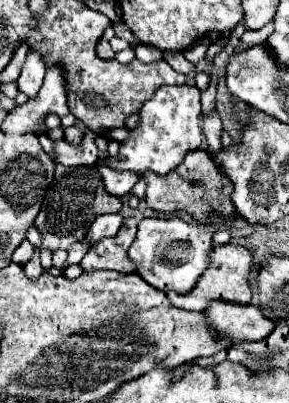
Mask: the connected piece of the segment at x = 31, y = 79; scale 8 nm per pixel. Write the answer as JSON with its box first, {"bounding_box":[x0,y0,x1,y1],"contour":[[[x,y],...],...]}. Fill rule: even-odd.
{"bounding_box":[17,49,45,99],"contour":[[[31,49],[27,53],[27,59],[25,59],[25,65],[21,69],[21,75],[17,79],[17,85],[19,89],[29,97],[33,99],[33,95],[37,95],[37,91],[41,89],[41,83],[43,83],[43,75],[45,75],[45,63],[43,63],[43,57],[41,53],[35,49]]]}

